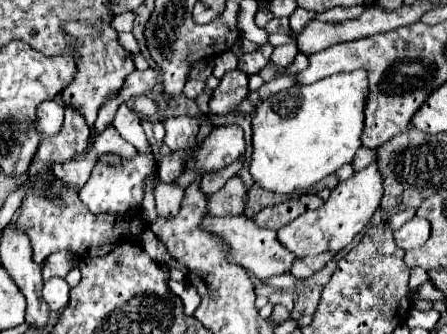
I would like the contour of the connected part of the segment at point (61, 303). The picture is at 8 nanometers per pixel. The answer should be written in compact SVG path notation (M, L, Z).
M51 277L43 285L43 301L49 305L51 311L61 311L69 303L69 285L61 277Z

